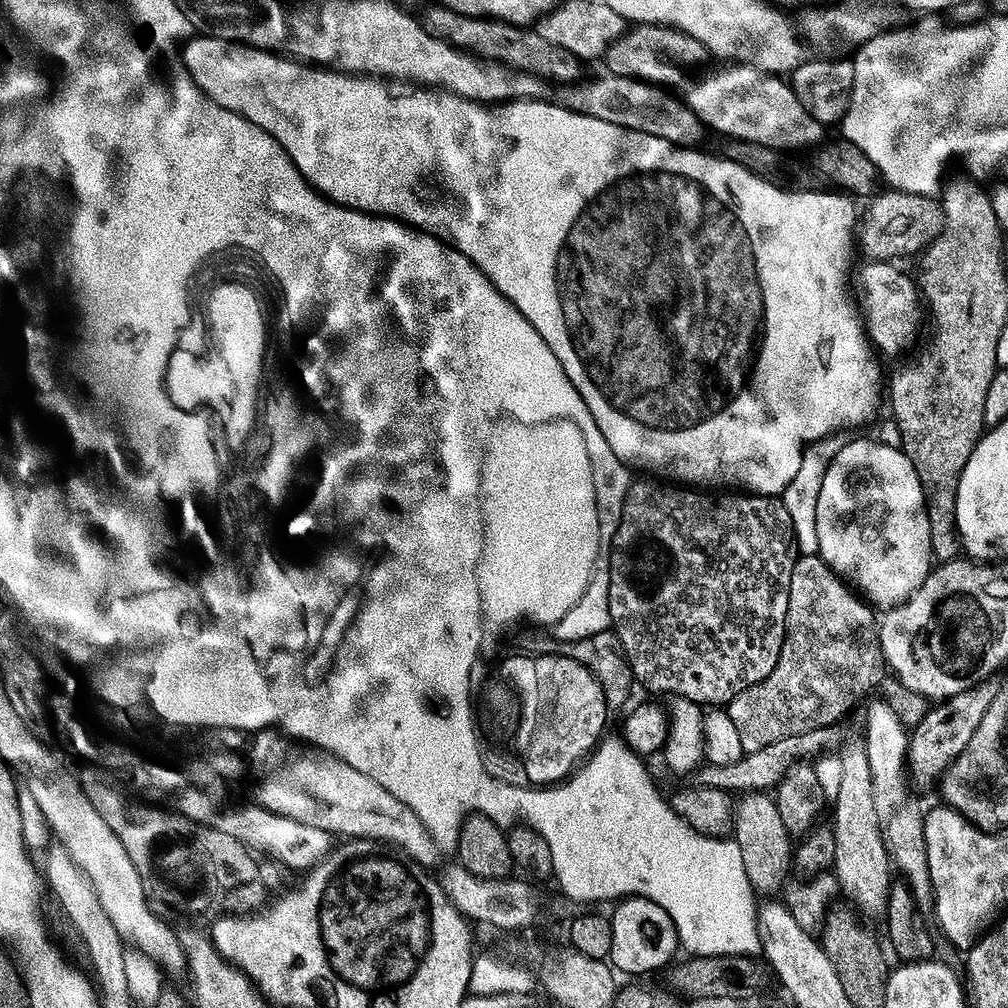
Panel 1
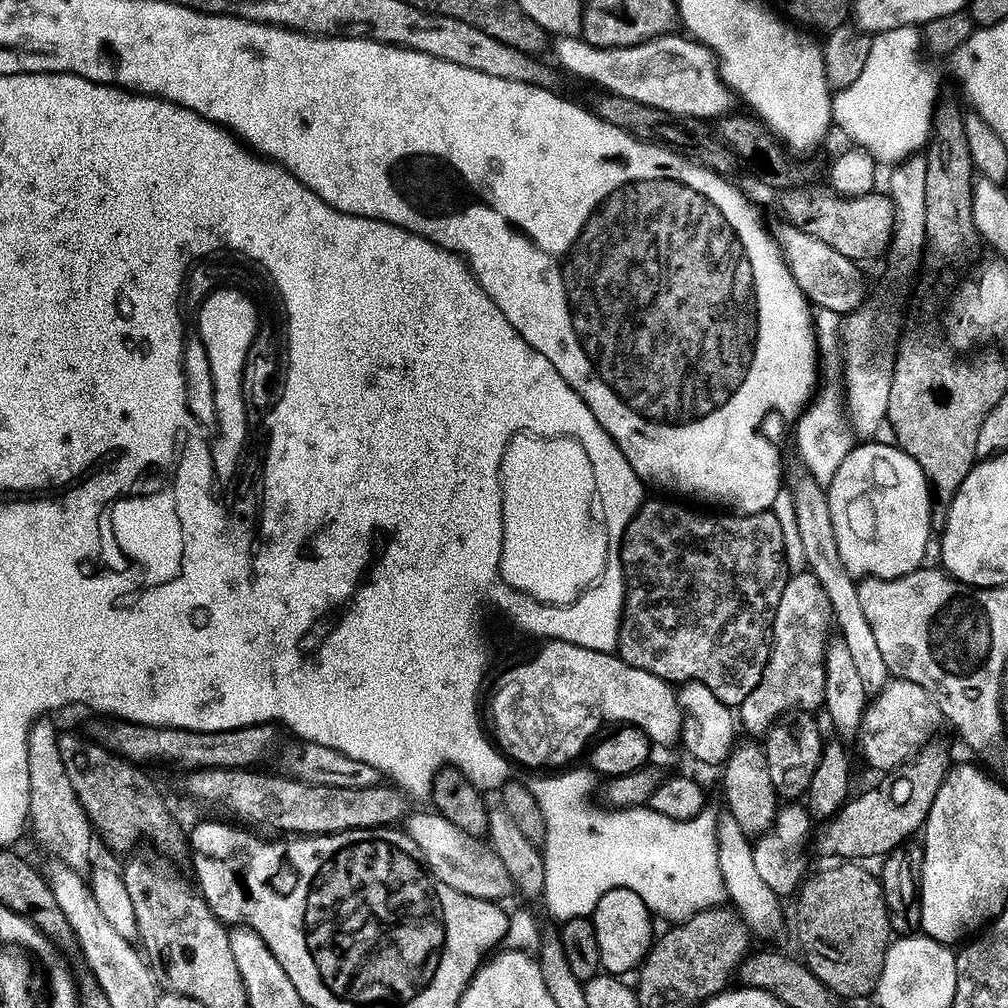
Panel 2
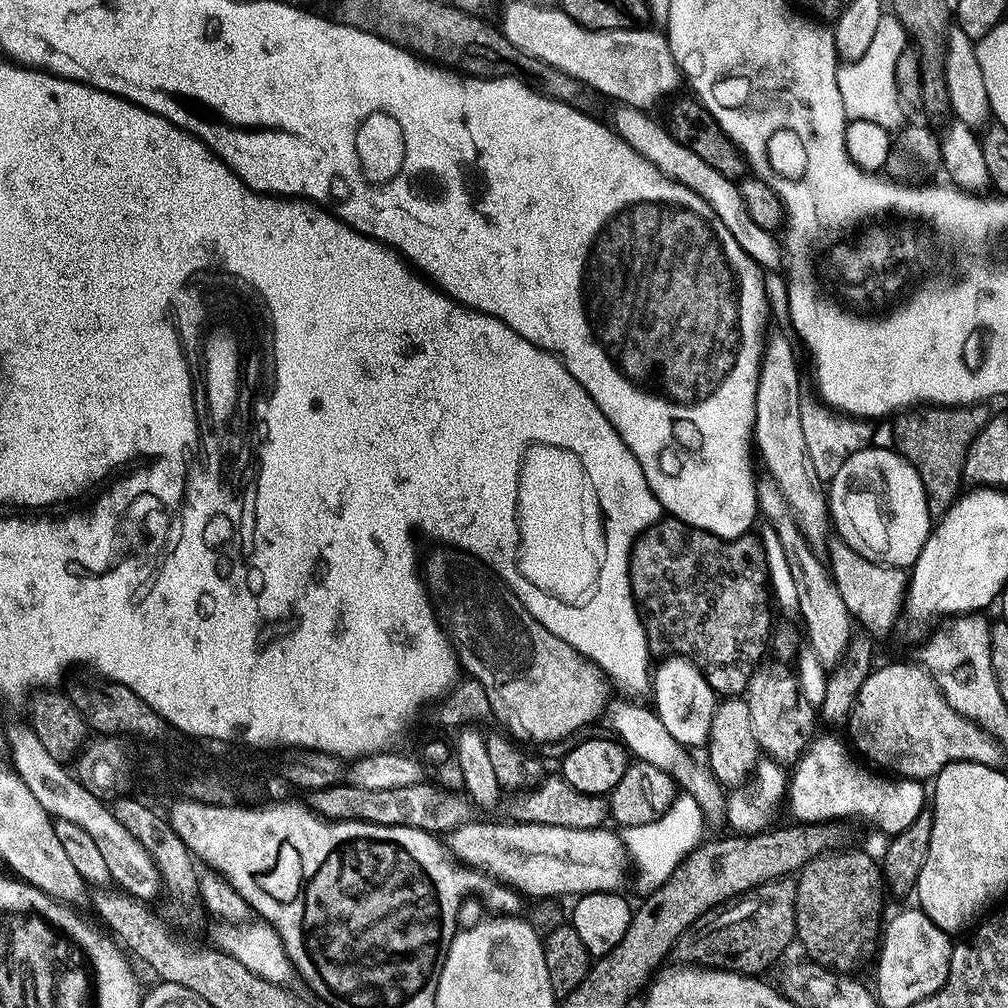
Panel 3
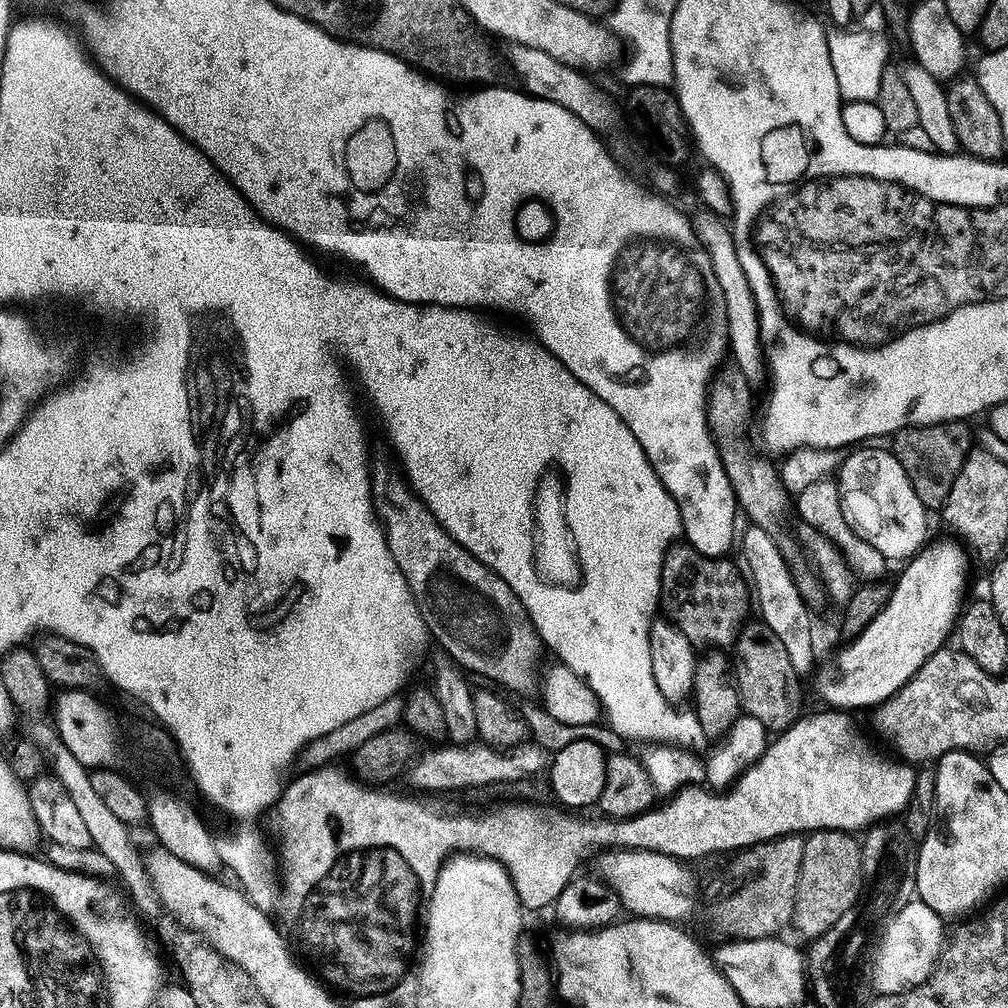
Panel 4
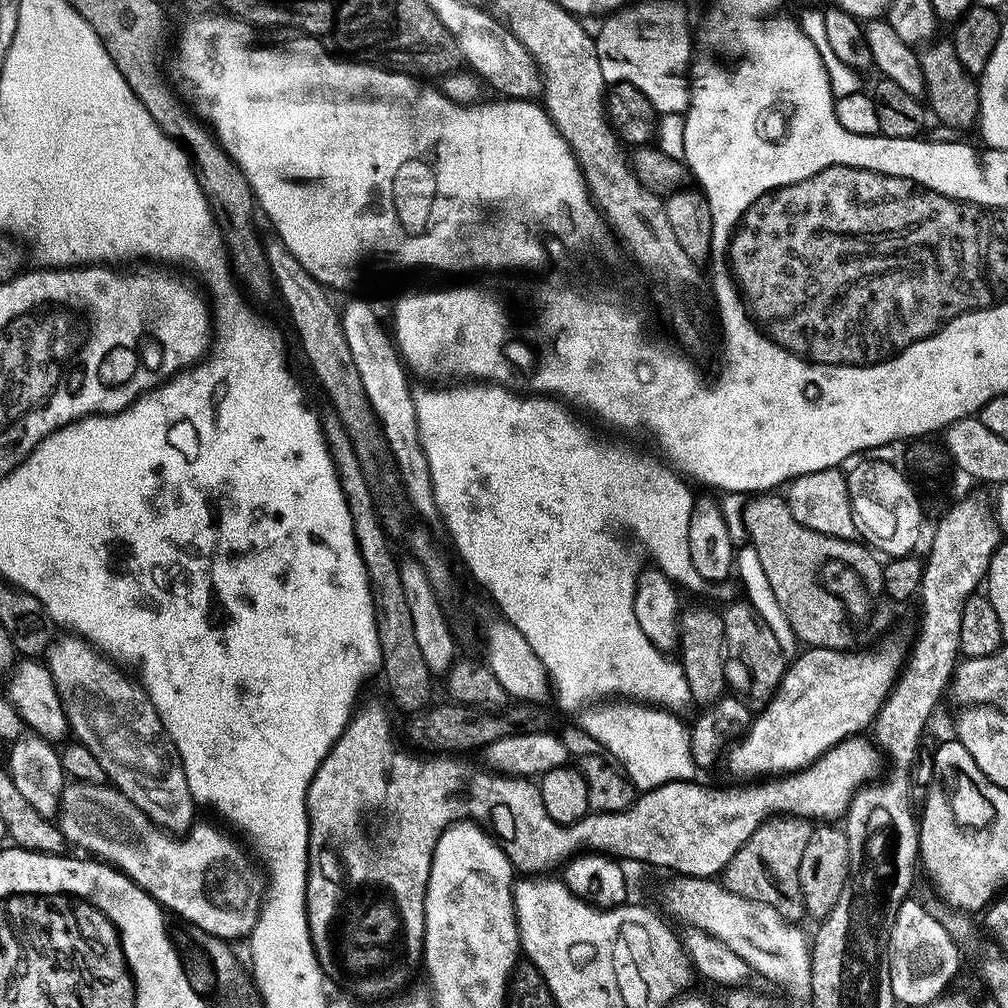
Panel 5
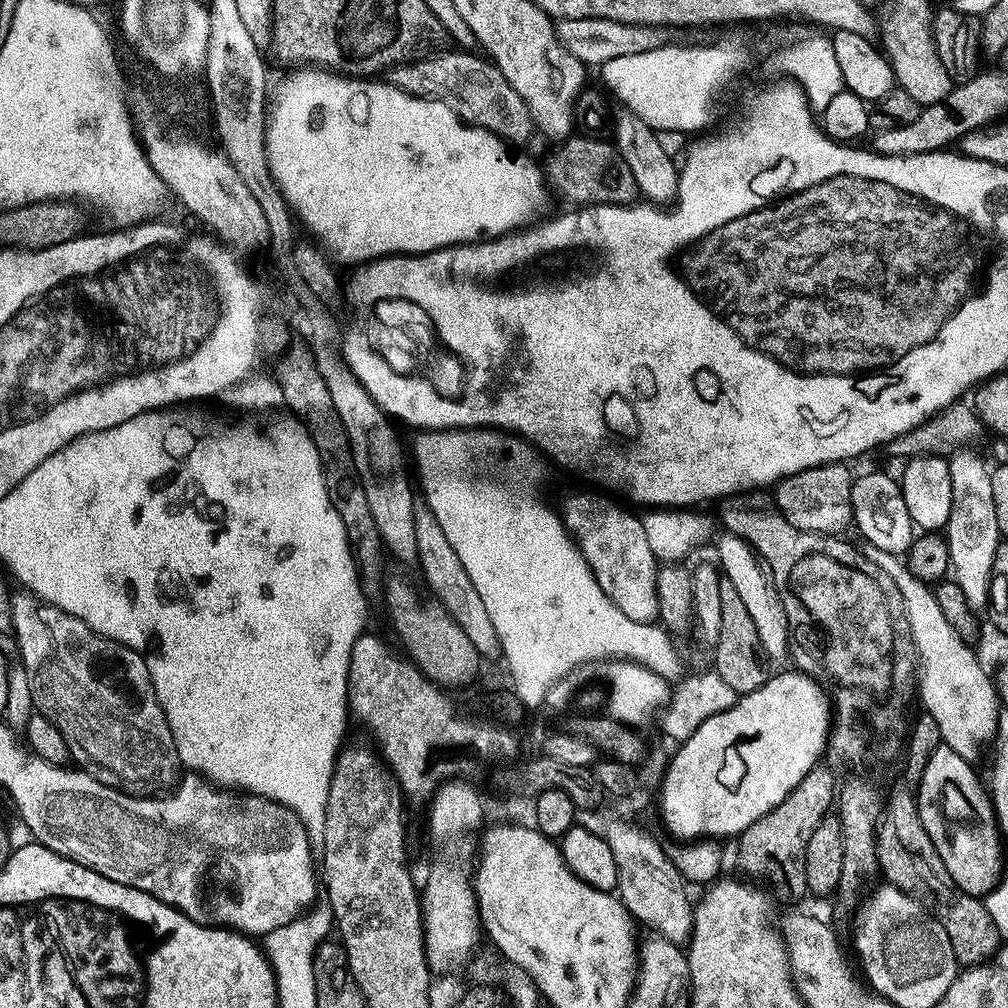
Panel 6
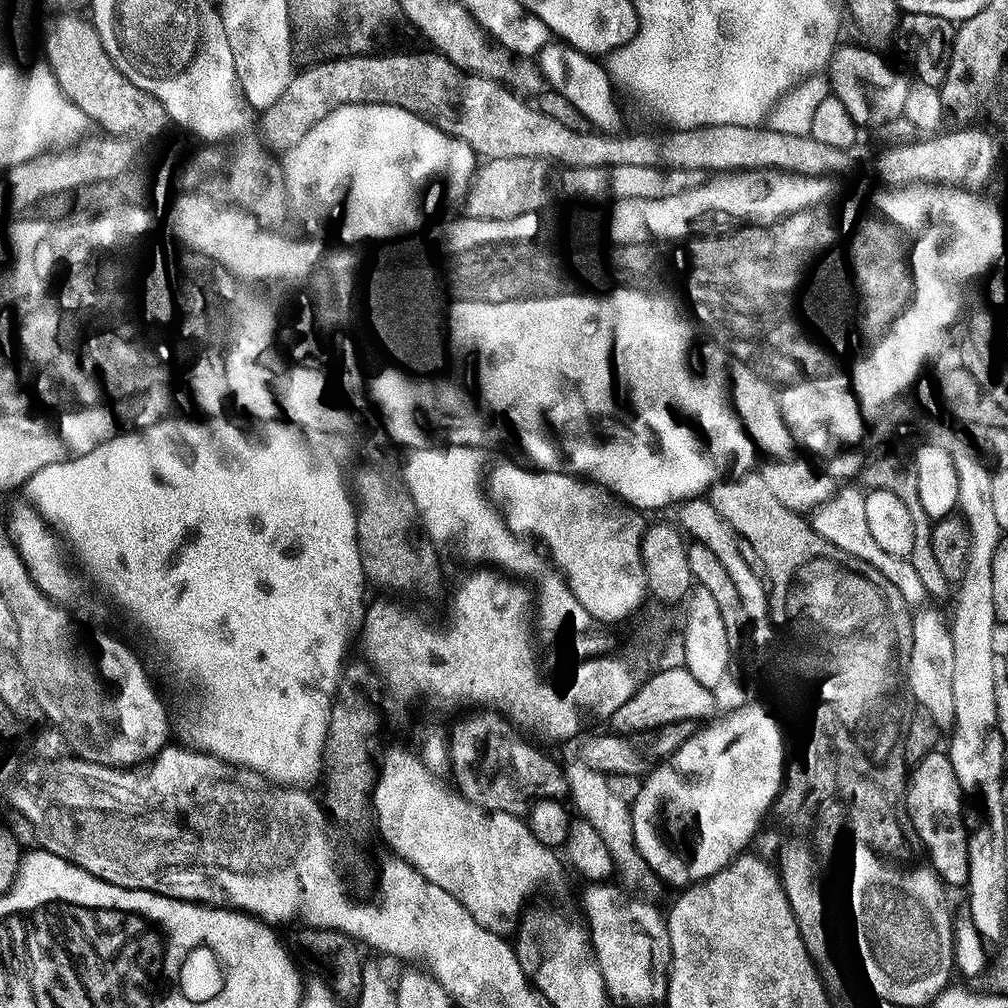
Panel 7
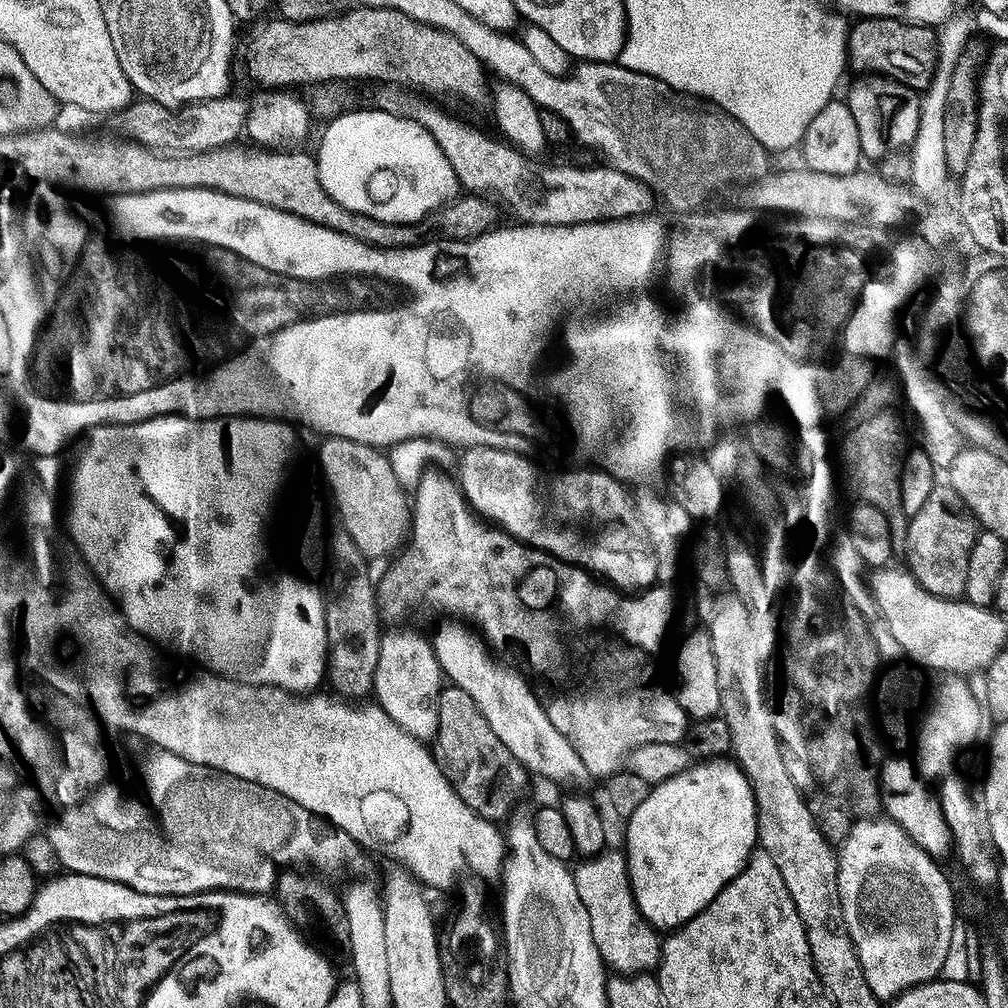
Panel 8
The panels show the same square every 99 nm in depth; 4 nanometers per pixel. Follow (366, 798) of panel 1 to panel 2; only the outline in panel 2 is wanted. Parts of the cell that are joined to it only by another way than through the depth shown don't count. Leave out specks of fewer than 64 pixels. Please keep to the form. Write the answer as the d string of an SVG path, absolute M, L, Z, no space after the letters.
M413 811L407 817L406 831L410 838L414 838L414 842L418 842L422 858L437 878L446 882L446 886L454 886L454 890L474 898L500 902L503 901L503 896L513 895L512 875L506 870L506 866L502 866L502 858L498 858L498 854L487 843L479 842L458 830L454 822L450 822L439 812L427 811Z

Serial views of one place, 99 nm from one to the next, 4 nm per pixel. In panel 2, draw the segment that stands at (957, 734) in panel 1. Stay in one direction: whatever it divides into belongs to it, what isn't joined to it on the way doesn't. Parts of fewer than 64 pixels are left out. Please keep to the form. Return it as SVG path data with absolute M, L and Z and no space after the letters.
M936 743L925 744L912 759L901 764L898 769L900 777L897 780L884 780L881 784L866 789L861 796L853 795L847 803L841 805L840 810L834 813L831 819L821 823L819 825L820 833L816 832L814 836L819 855L821 857L834 856L844 862L864 862L867 861L867 856L884 858L909 838L915 837L923 829L926 818L930 814L930 806L934 802L944 781L944 775L947 774L950 767L947 750Z

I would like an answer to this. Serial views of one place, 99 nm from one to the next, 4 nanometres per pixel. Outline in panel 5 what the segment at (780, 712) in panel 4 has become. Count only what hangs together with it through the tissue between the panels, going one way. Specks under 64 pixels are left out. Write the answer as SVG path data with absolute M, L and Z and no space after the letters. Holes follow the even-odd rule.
M739 598L733 604L722 608L722 615L724 651L727 659L731 661L724 666L727 687L749 705L763 706L772 699L776 687L784 677L786 659L784 660L784 652L780 649L782 640L775 636L774 630L763 621L762 615L744 598ZM732 660L736 664L732 664Z

